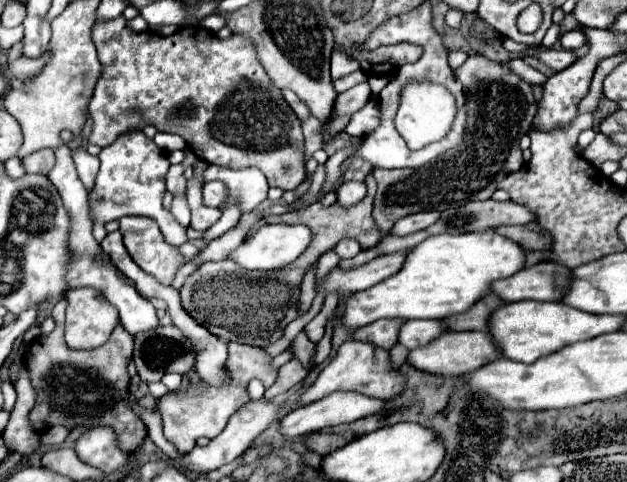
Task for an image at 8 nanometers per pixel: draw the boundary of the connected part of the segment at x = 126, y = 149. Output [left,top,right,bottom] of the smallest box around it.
[89,130,189,246]

